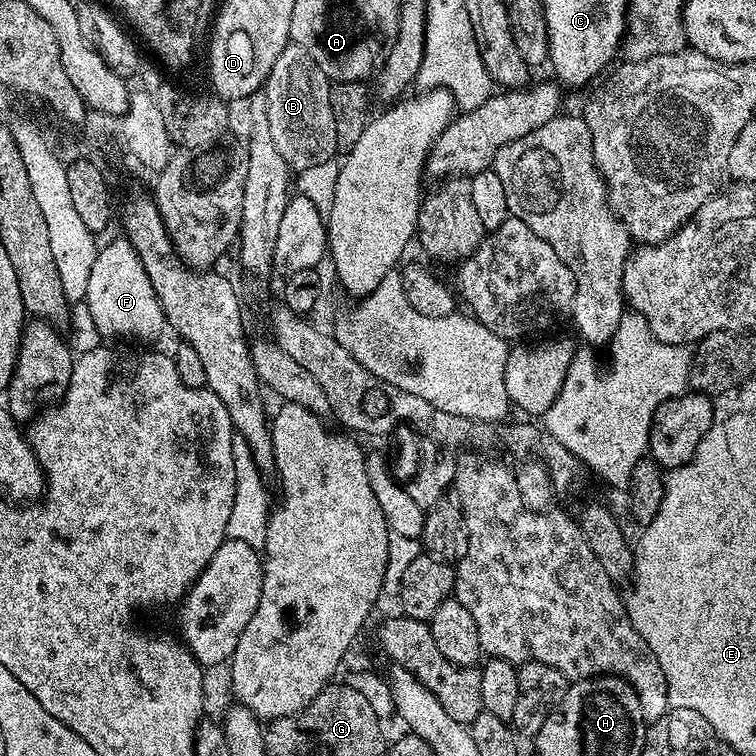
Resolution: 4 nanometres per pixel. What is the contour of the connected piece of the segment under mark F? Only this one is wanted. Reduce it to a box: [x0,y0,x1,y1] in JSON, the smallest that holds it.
[86,238,166,340]

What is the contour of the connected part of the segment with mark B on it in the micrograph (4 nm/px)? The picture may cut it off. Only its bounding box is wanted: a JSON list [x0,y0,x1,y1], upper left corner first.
[262,42,337,169]

